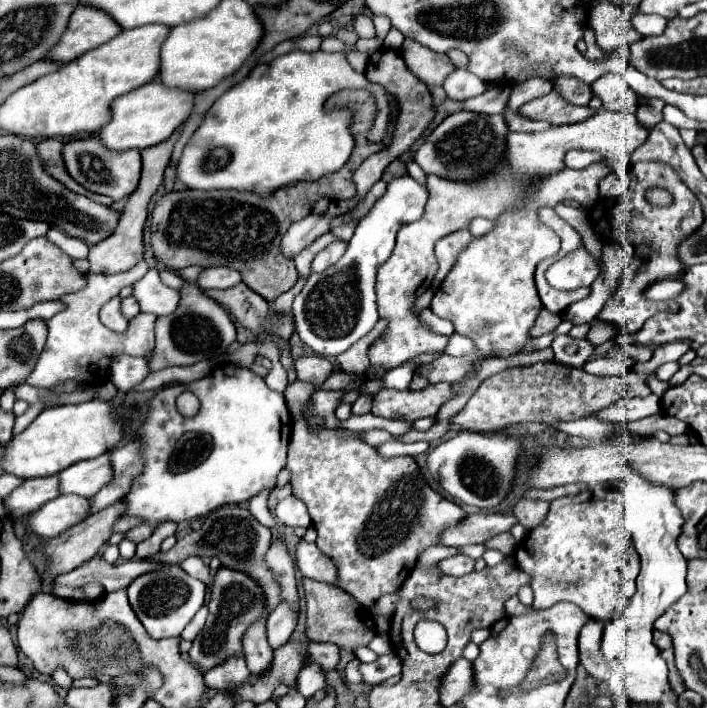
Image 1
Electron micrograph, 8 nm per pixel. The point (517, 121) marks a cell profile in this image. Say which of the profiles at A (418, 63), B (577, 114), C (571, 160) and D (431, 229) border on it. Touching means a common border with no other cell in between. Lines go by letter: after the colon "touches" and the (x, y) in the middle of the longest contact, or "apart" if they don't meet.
A: apart
B: touches (534, 119)
C: apart
D: touches (530, 131)

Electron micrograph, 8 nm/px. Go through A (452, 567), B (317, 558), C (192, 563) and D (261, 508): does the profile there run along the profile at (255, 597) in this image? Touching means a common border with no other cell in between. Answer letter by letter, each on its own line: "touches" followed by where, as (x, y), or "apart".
A: apart
B: apart
C: touches (212, 580)
D: apart

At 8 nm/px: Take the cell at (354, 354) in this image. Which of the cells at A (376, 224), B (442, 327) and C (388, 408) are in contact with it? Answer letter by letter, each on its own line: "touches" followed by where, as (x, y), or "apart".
A: touches (358, 340)
B: apart
C: apart

